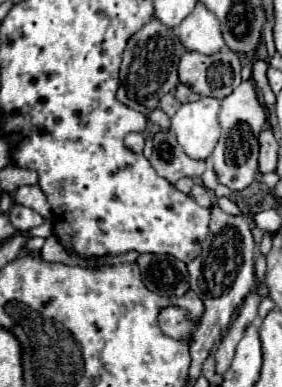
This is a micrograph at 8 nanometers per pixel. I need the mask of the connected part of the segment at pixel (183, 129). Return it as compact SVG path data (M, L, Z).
M202 96L196 102L186 102L170 118L170 130L176 134L180 146L188 156L206 160L220 136L218 124L220 100Z

